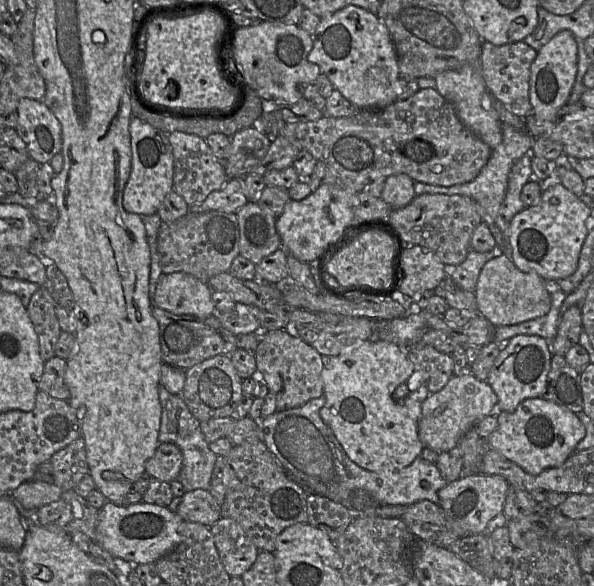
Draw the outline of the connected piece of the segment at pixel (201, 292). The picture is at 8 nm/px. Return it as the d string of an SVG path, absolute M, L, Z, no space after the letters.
M185 272L163 274L155 291L155 305L175 315L206 319L215 313L213 290L193 275Z

